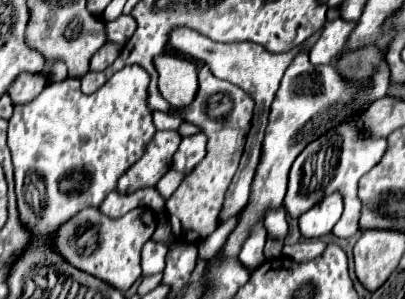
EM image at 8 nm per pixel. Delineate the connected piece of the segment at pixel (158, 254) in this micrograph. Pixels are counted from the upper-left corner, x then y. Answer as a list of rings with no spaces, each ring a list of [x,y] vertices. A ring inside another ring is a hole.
[[[148,240],[144,244],[144,248],[142,248],[142,272],[144,272],[144,276],[158,274],[158,272],[164,270],[166,250],[168,250],[166,244],[160,244],[160,242],[154,242],[154,240]]]

